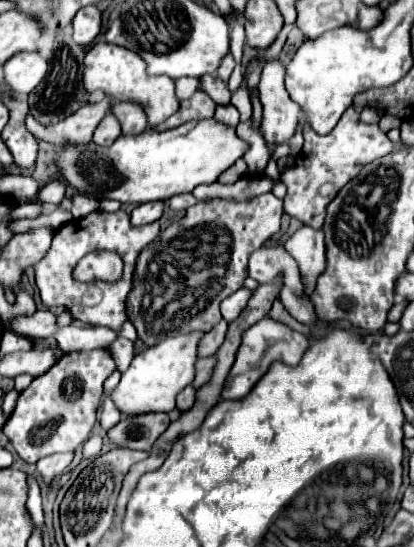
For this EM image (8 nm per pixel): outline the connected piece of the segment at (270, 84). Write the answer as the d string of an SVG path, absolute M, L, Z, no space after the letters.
M279 59L267 61L261 71L259 97L263 105L263 123L261 131L265 141L285 143L293 137L297 129L297 119L301 109L291 101L285 89L285 65Z

